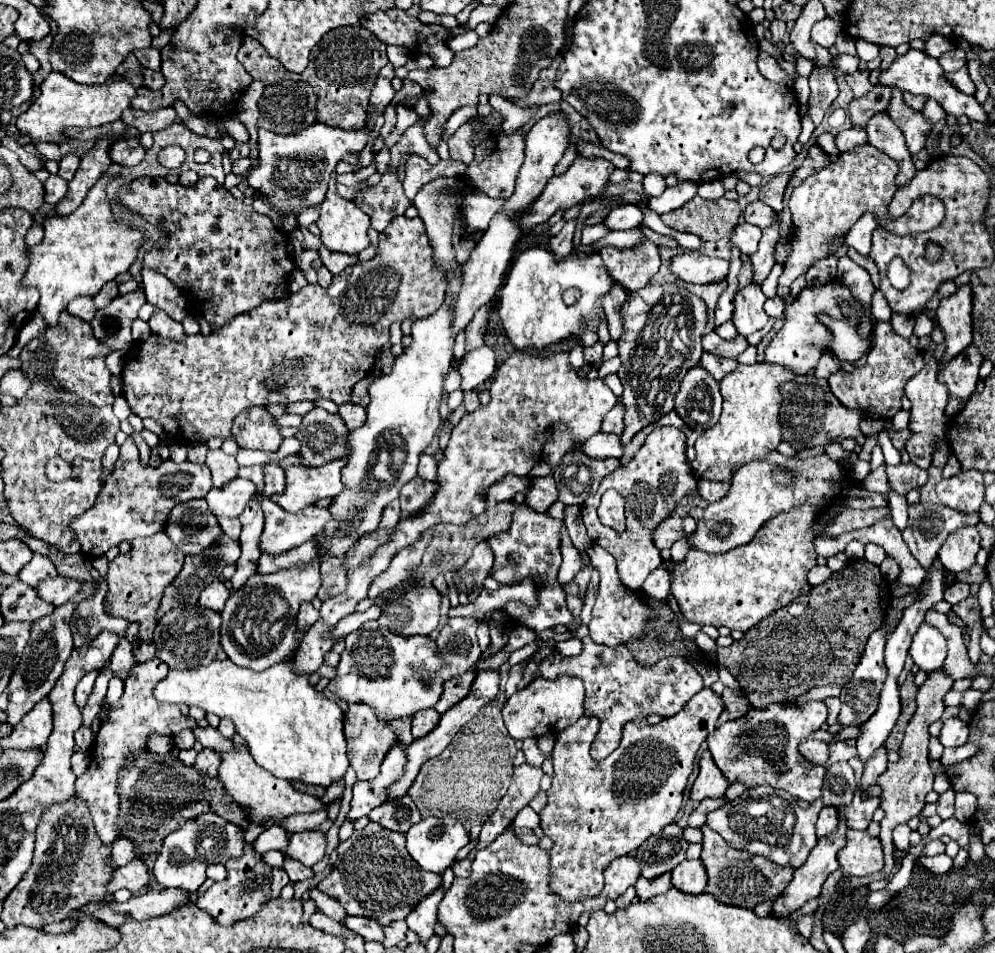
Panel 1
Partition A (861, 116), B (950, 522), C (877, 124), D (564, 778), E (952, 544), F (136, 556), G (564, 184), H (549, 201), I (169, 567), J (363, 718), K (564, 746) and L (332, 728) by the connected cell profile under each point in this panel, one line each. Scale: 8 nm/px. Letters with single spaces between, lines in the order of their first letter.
A
B
C
D K
E
F I
G H
J
L

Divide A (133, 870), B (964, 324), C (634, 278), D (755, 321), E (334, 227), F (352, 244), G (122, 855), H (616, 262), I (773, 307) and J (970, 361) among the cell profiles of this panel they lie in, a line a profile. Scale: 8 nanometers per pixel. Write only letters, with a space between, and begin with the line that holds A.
A
B
C H
D
E F
G
I
J

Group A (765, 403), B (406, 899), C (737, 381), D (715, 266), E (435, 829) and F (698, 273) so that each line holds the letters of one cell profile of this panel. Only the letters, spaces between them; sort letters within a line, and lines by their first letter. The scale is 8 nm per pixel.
A C
B
D F
E

